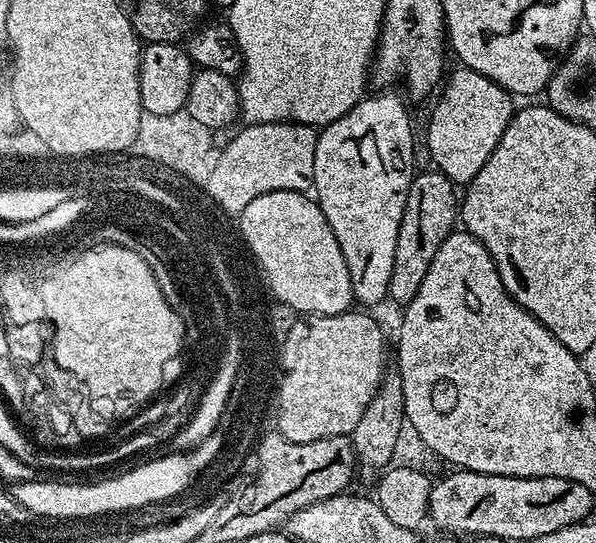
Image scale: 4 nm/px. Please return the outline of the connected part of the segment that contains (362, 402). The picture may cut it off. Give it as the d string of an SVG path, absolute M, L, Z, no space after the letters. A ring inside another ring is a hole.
M349 309L343 311L341 315L307 315L306 321L298 321L296 328L292 330L292 334L288 336L287 348L283 354L283 368L286 377L282 379L282 390L280 391L279 412L274 417L276 423L275 430L286 441L294 441L295 443L305 443L306 441L322 441L326 437L338 437L339 435L351 436L358 421L362 418L362 413L366 407L370 405L370 401L375 397L376 390L380 387L380 382L386 375L384 369L384 331L376 324L376 319L372 315L367 315L364 309Z

